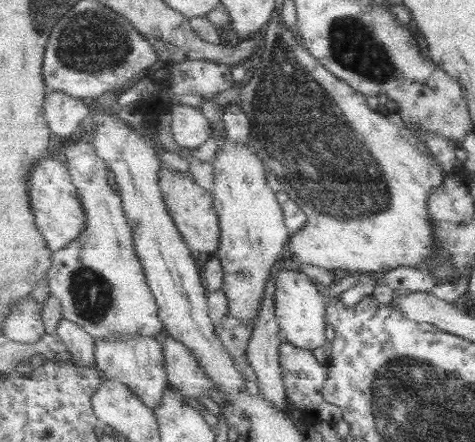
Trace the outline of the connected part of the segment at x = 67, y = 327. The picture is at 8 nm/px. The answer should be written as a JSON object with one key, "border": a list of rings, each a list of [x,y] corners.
{"border":[[[63,319],[56,335],[67,344],[75,365],[96,367],[96,341],[87,331],[81,329],[77,323]]]}

